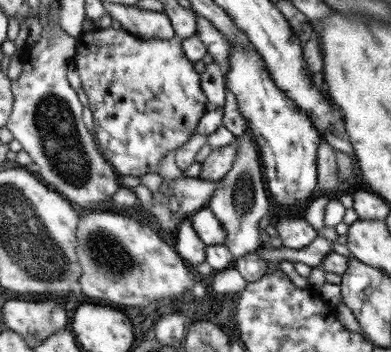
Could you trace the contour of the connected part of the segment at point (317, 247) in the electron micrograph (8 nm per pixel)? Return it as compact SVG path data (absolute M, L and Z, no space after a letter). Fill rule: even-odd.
M316 236L307 246L299 250L288 249L282 246L279 249L271 248L269 250L257 248L254 250L254 253L261 254L265 260L271 262L279 262L280 260L288 260L292 263L303 262L303 264L313 268L320 264L321 259L332 251L332 243L333 241Z

